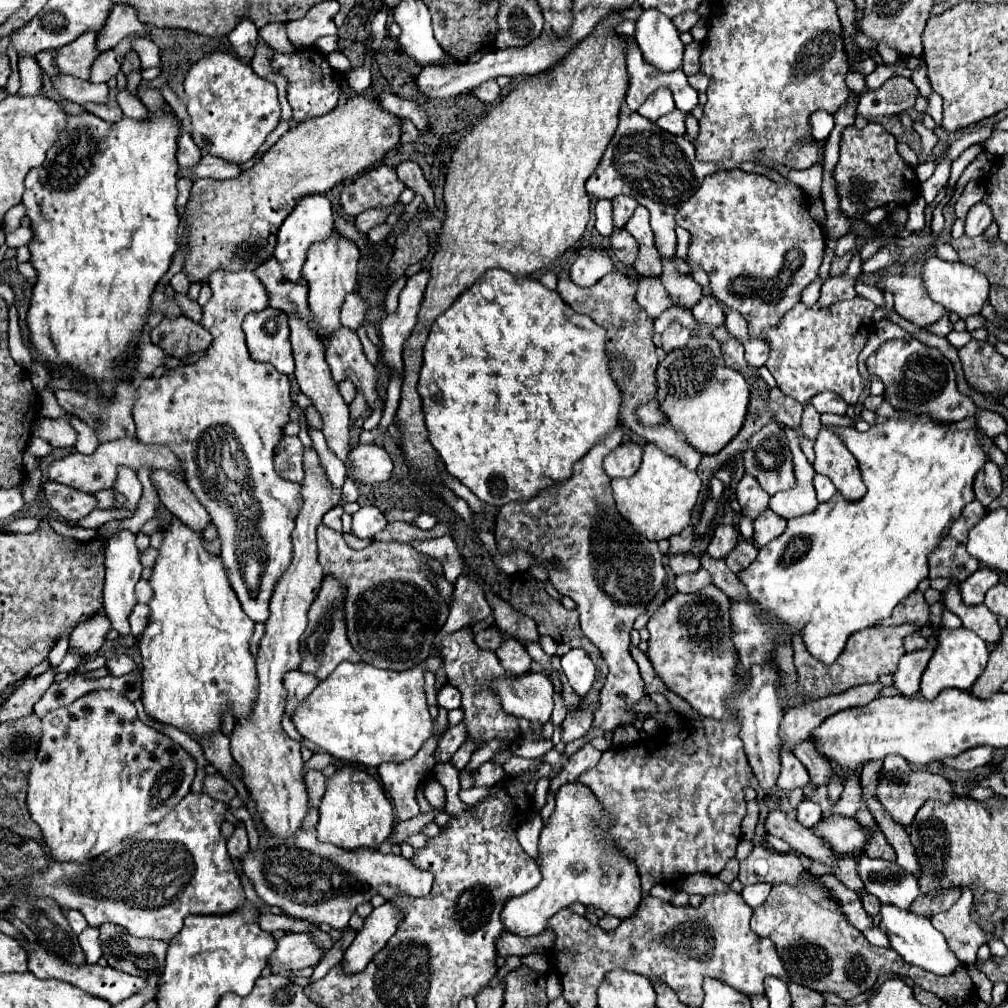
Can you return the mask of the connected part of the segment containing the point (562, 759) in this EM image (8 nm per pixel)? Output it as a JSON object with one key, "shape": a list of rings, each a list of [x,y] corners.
{"shape":[[[553,748],[547,752],[542,759],[545,763],[548,763],[556,769],[559,769],[568,762],[569,757],[563,753],[559,753]]]}

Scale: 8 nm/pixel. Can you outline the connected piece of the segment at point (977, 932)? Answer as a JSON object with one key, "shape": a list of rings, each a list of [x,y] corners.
{"shape":[[[965,888],[953,908],[931,918],[931,924],[945,936],[949,948],[963,964],[973,964],[977,960],[979,946],[989,940],[981,924],[973,920],[973,902],[973,892]]]}

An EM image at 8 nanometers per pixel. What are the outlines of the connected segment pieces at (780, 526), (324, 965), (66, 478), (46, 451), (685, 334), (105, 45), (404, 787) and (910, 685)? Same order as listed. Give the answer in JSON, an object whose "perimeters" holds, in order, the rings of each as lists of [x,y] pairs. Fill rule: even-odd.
{"perimeters":[[[[765,510],[765,512],[755,520],[755,534],[753,534],[753,538],[755,538],[755,542],[757,542],[759,546],[765,546],[767,542],[771,542],[771,540],[775,540],[779,534],[783,534],[785,526],[787,526],[787,522],[785,522],[781,516],[777,516],[773,510]]],[[[346,930],[342,938],[334,943],[332,948],[323,955],[321,962],[314,968],[310,977],[310,984],[323,978],[331,968],[341,962],[344,952],[353,942],[355,934],[354,930]]],[[[125,438],[125,440],[113,440],[113,442],[99,444],[97,450],[91,456],[75,452],[75,454],[69,454],[69,456],[53,462],[49,466],[49,478],[55,480],[55,482],[61,482],[65,486],[71,486],[71,488],[75,488],[79,492],[93,494],[97,490],[111,488],[115,484],[117,466],[129,466],[133,470],[139,470],[141,466],[149,466],[151,470],[163,468],[163,470],[169,470],[173,474],[181,474],[181,464],[179,464],[179,460],[173,456],[173,452],[169,448],[165,448],[165,446],[147,446],[147,444],[141,444],[137,440]]],[[[31,438],[29,446],[27,446],[27,452],[31,456],[35,456],[35,458],[43,458],[43,456],[47,456],[53,452],[53,446],[49,442],[41,440],[41,438]]],[[[671,322],[661,336],[663,336],[663,350],[671,352],[675,348],[685,348],[687,340],[691,338],[691,330],[683,328],[679,322]]],[[[115,4],[111,10],[111,16],[107,20],[107,26],[103,32],[97,36],[97,50],[105,52],[115,48],[125,36],[139,36],[139,38],[149,38],[145,36],[147,24],[141,24],[137,20],[137,10],[129,4]],[[117,8],[117,10],[115,10]]],[[[447,730],[435,734],[421,746],[417,756],[411,760],[405,760],[401,764],[381,764],[379,766],[379,776],[383,782],[383,788],[387,788],[397,816],[399,818],[413,818],[419,814],[419,806],[415,802],[415,792],[424,783],[427,774],[433,772],[435,768],[435,750],[439,740],[445,736]]],[[[935,636],[929,638],[929,646],[925,650],[917,650],[913,654],[905,654],[901,660],[899,660],[899,666],[897,666],[897,672],[893,674],[893,686],[905,694],[905,696],[915,696],[919,692],[919,680],[921,680],[921,674],[933,654],[933,648],[935,648]]]]}

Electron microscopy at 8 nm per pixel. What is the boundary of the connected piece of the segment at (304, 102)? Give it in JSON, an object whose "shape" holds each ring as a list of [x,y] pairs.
{"shape":[[[313,48],[297,50],[293,54],[275,52],[271,66],[275,72],[281,72],[289,80],[287,98],[289,98],[289,104],[293,108],[295,122],[303,122],[307,118],[327,114],[333,106],[337,106],[339,96],[341,96],[341,76],[329,66],[327,58],[321,52],[317,52]]]}

